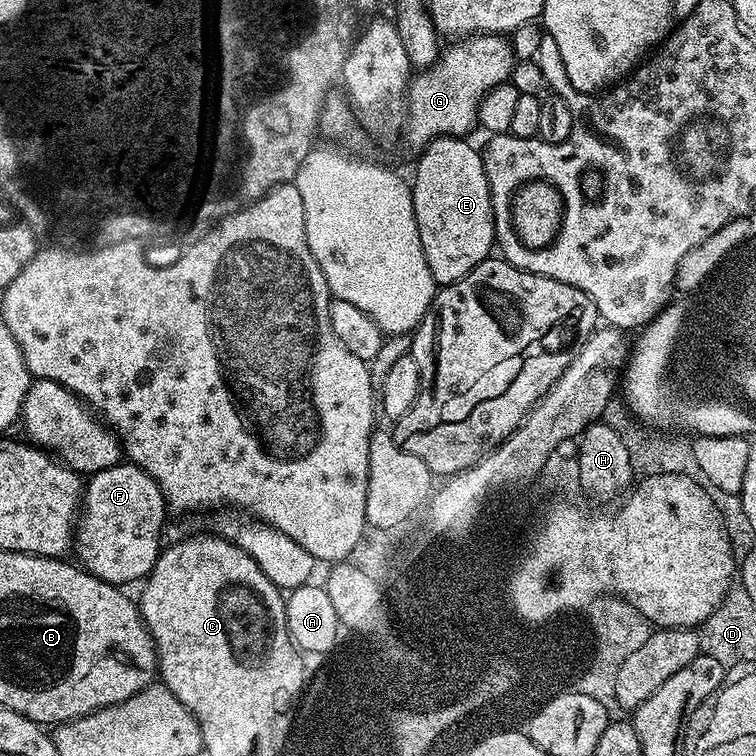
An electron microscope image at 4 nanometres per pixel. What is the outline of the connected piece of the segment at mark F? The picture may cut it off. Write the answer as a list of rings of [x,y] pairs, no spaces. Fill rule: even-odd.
[[[121,462],[110,466],[101,472],[93,472],[87,477],[82,501],[82,520],[85,532],[77,531],[74,536],[80,548],[83,567],[99,580],[117,586],[129,586],[137,580],[143,581],[156,565],[156,560],[162,551],[160,544],[160,531],[164,528],[164,512],[166,505],[164,495],[154,478],[146,474],[137,464]]]

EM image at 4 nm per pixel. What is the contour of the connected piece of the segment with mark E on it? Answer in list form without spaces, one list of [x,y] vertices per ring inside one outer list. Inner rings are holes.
[[[440,136],[424,145],[416,160],[416,173],[410,176],[414,222],[418,222],[418,238],[422,238],[422,254],[426,254],[428,275],[436,279],[437,285],[453,284],[474,266],[493,255],[496,244],[496,223],[492,209],[492,195],[486,178],[483,155],[467,139],[458,136]]]

